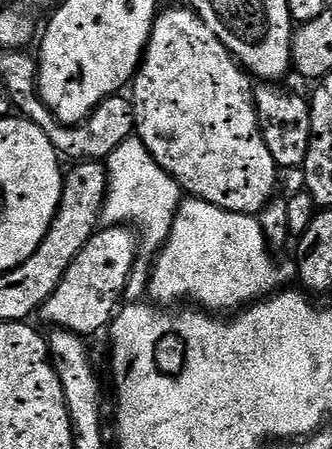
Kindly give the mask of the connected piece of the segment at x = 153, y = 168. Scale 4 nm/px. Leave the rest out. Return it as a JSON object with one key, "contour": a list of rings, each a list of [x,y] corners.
{"contour":[[[131,137],[104,161],[106,164],[106,200],[102,206],[101,222],[106,225],[125,225],[136,232],[141,246],[157,252],[169,237],[174,218],[184,192],[173,177],[148,153],[136,137]]]}

